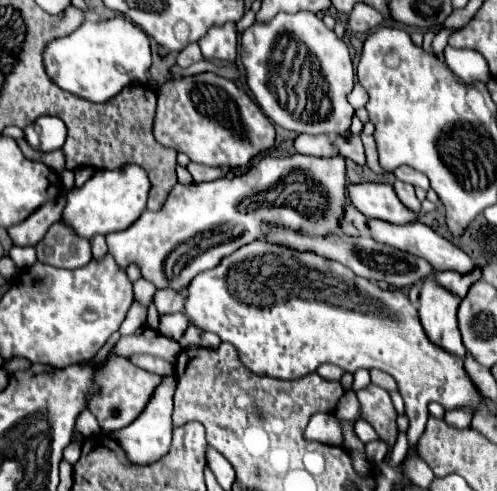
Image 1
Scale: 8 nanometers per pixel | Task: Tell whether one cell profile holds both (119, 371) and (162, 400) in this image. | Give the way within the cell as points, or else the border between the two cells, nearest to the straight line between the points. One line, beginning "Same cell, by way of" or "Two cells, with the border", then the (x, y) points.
Two cells, with the border (109, 434), (121, 430), (121, 428), (126, 428), (141, 415), (149, 400), (153, 397), (155, 390), (161, 385), (162, 377)

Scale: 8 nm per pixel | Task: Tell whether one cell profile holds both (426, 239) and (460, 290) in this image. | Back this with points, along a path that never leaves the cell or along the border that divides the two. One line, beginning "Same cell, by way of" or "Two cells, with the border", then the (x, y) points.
Two cells, with the border (435, 274), (447, 270), (454, 270), (465, 275), (469, 272), (472, 272), (476, 268), (476, 265)

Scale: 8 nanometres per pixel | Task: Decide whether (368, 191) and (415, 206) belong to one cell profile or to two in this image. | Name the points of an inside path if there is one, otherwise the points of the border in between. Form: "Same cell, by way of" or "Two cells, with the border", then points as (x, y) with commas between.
Two cells, with the border (392, 183), (399, 200), (411, 212), (419, 214)

